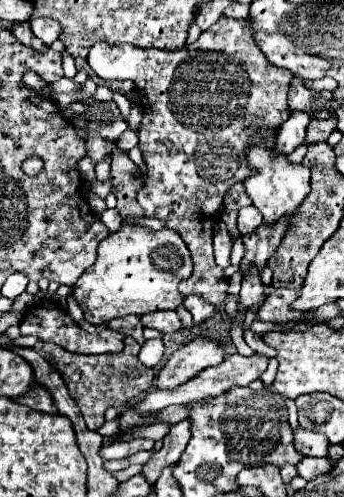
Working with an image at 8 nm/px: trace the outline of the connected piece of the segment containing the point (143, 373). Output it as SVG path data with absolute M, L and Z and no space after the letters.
M132 337L124 339L124 349L118 355L74 355L74 353L60 349L54 343L42 343L42 341L38 341L34 345L34 349L44 357L50 355L48 361L64 377L64 383L70 391L70 397L80 407L82 417L84 417L88 429L92 429L92 431L98 431L98 427L104 425L104 411L106 409L110 409L110 407L124 409L128 405L134 405L140 399L140 395L144 395L154 383L154 371L146 369L138 361L140 345Z

